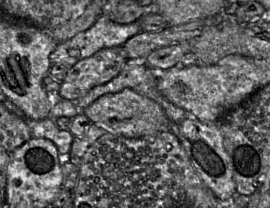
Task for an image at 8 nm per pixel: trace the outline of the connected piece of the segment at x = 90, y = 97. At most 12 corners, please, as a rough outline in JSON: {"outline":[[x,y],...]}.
{"outline":[[128,59],[116,77],[72,102],[82,111],[103,95],[129,88],[158,103],[171,122],[188,113],[157,89],[164,71]]}

